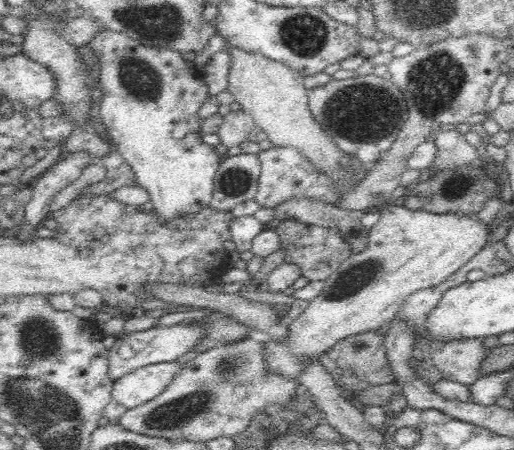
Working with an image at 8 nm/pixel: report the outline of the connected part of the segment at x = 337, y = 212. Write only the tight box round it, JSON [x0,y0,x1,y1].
[275,198,369,254]

